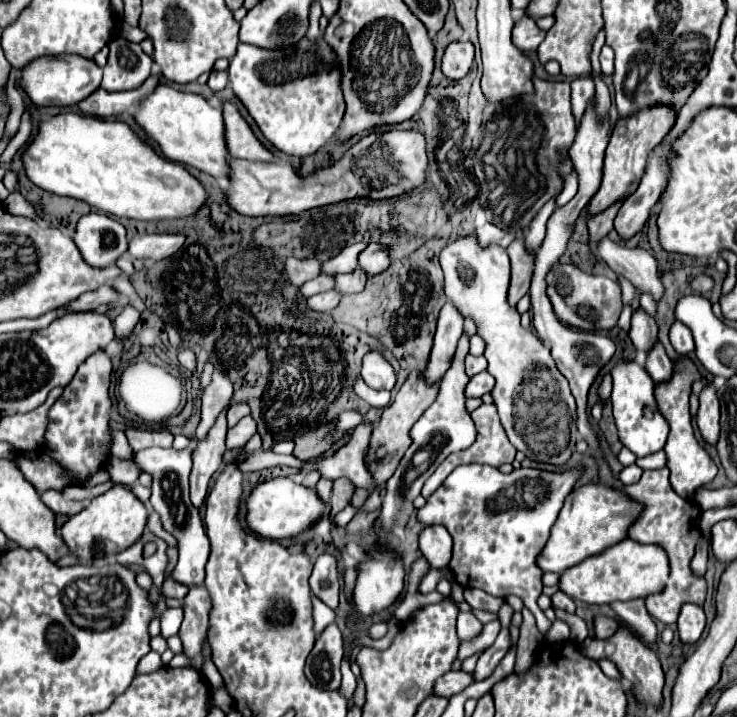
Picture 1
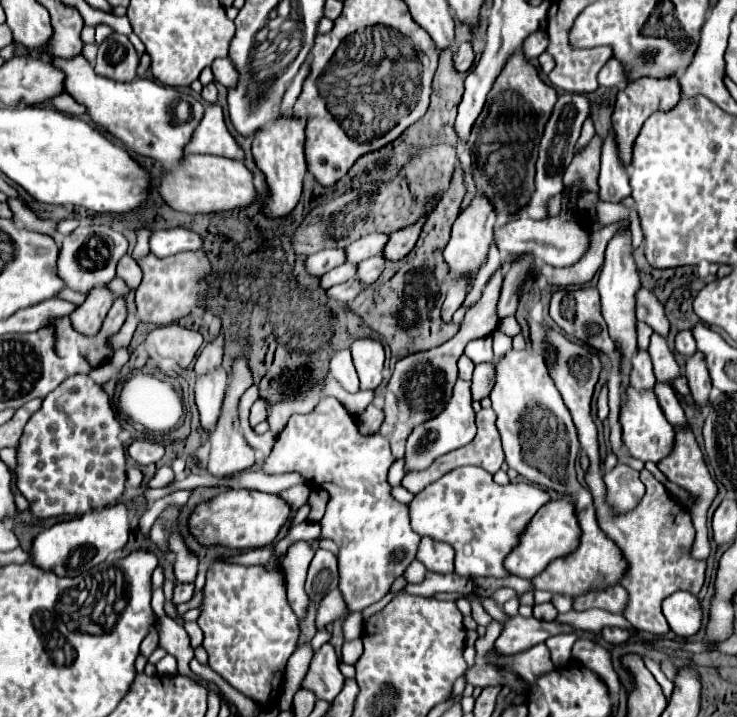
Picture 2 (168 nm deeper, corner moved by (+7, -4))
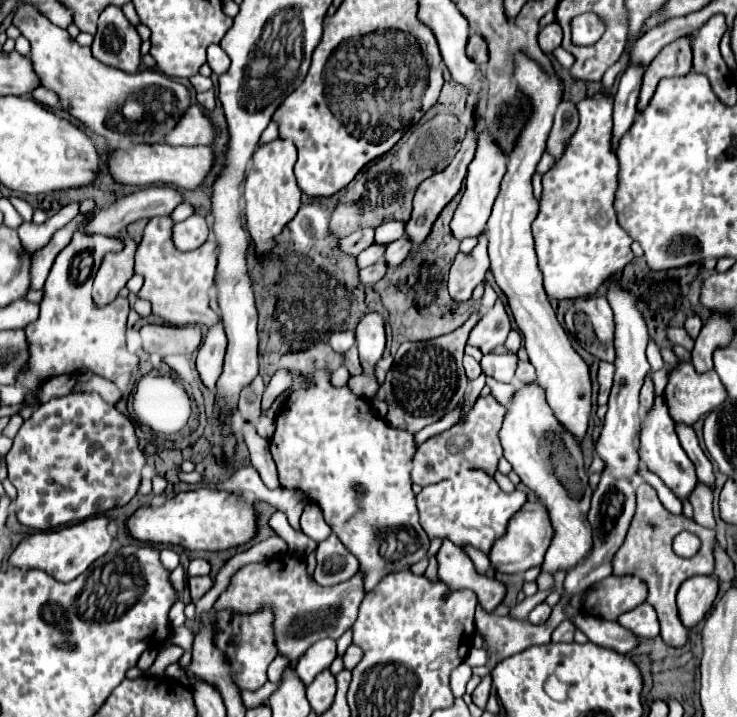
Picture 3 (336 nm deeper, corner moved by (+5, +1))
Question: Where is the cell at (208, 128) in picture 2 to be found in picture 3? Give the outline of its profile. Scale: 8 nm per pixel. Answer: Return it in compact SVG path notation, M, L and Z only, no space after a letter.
M192 104L188 108L188 112L184 112L184 116L180 118L180 124L176 124L176 128L172 128L172 132L168 132L166 142L172 146L210 146L216 138L216 132L210 124L210 120L206 118L204 110L198 104Z

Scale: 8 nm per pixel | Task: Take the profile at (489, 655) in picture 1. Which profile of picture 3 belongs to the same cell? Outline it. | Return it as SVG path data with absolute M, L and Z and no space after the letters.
M578 614L572 622L588 636L590 642L618 650L622 654L632 652L640 644L640 638L636 638L636 634L628 632L628 628L620 626L618 622L600 620L586 614Z

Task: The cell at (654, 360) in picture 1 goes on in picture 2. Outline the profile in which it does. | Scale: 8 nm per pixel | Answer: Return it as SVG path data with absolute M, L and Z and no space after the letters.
M656 383L652 391L656 393L658 403L662 405L662 411L666 415L666 419L672 425L676 425L676 427L688 427L686 417L684 417L684 411L682 411L682 407L680 407L680 403L678 403L672 387L668 383Z

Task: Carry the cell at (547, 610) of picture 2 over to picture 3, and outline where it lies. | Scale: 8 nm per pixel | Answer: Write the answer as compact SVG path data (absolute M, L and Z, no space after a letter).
M538 604L538 606L528 614L528 620L530 620L532 624L544 624L544 622L548 620L550 612L552 612L552 608L550 608L548 604Z

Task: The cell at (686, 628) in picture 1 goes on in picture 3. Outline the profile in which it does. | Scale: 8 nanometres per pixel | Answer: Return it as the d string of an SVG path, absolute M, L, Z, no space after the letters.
M692 576L678 590L678 612L684 626L692 628L704 620L718 596L718 580L714 576Z

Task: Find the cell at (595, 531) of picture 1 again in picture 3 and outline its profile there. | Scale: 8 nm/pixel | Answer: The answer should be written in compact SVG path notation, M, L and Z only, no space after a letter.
M526 502L524 508L520 508L520 512L516 512L512 516L512 520L508 522L504 536L500 540L496 540L496 544L492 544L492 550L488 552L490 566L502 574L518 574L518 572L526 572L528 568L540 566L544 562L546 548L550 546L552 534L554 532L552 532L544 504L542 502Z

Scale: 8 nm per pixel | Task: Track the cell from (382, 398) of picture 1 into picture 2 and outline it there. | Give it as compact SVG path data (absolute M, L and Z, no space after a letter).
M348 349L338 351L332 357L332 361L330 361L330 375L334 379L338 379L340 385L348 393L358 393L360 391L360 381L358 381L358 375L356 375L356 369L352 365L352 357L350 357Z

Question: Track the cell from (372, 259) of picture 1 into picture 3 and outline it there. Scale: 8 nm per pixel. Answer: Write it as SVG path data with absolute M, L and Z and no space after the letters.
M470 128L464 142L461 143L460 152L454 156L454 160L448 164L448 168L444 168L442 172L436 172L436 176L430 176L428 180L424 180L420 184L420 188L416 190L416 200L414 200L414 212L412 212L412 218L408 220L406 224L406 236L420 244L426 240L432 224L436 222L436 218L440 216L440 212L444 210L444 206L458 194L460 190L460 184L462 184L462 178L467 174L468 164L472 162L472 156L474 156L474 150L476 150L476 138L474 138L474 130Z

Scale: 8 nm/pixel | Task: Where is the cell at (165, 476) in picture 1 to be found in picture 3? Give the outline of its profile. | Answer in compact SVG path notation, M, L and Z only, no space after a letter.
M202 558L192 560L188 566L188 576L204 576L204 574L210 574L210 562Z

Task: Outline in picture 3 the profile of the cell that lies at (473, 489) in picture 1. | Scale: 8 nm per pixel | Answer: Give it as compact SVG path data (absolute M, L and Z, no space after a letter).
M472 470L464 476L422 488L416 500L420 510L420 524L430 538L448 538L458 546L472 544L474 548L488 552L494 540L504 534L512 514L524 506L526 494L520 490L504 494L492 476L482 470Z

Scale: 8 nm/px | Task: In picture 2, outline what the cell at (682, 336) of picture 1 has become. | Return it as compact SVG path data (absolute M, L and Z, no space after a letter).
M680 331L676 335L676 351L682 353L682 355L686 355L686 357L690 357L690 355L696 353L696 341L694 341L694 337L692 337L690 331Z

